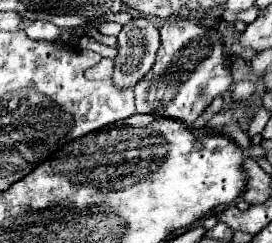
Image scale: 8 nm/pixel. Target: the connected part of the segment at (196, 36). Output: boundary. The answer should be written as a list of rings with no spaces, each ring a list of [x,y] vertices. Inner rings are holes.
[[[188,18],[166,22],[160,28],[160,38],[162,46],[152,70],[134,88],[136,112],[174,118],[190,126],[216,96],[230,90],[232,70],[226,66],[226,56],[232,56],[232,52],[224,46],[218,28],[210,30]]]

